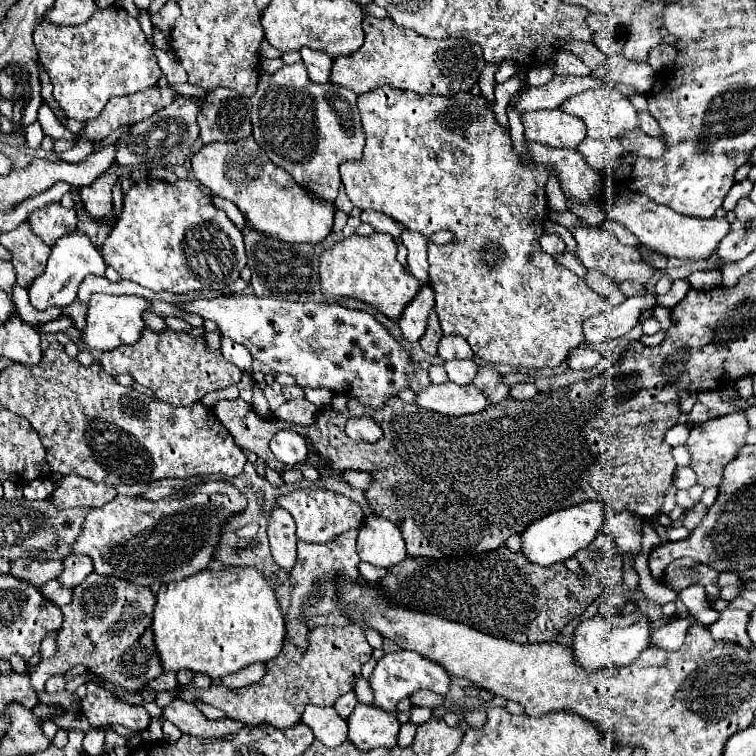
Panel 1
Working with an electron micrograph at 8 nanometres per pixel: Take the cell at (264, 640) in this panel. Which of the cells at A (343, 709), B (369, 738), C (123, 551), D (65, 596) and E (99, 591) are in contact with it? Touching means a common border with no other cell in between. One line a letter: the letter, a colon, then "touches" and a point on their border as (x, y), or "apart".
A: apart
B: apart
C: touches (186, 577)
D: apart
E: touches (153, 635)

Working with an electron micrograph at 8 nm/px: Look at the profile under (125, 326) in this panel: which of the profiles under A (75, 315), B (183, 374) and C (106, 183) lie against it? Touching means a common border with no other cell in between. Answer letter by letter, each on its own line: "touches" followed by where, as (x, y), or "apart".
A: touches (87, 318)
B: touches (127, 344)
C: apart

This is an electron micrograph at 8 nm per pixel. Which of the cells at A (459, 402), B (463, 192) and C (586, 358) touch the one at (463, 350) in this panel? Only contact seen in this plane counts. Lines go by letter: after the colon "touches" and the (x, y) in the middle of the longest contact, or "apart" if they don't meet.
A: apart
B: touches (464, 338)
C: apart

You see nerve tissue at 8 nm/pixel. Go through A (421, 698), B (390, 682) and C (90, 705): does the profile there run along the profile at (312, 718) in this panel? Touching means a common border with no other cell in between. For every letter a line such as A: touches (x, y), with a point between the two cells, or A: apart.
A: apart
B: apart
C: apart

